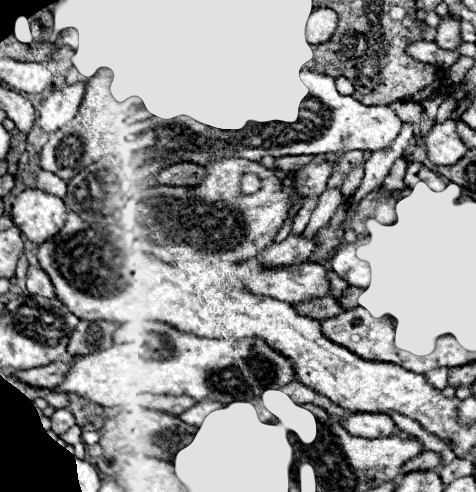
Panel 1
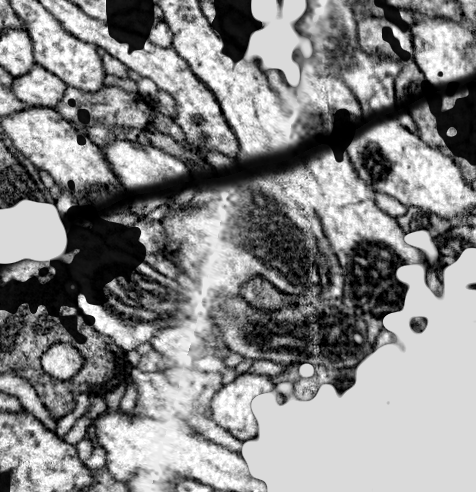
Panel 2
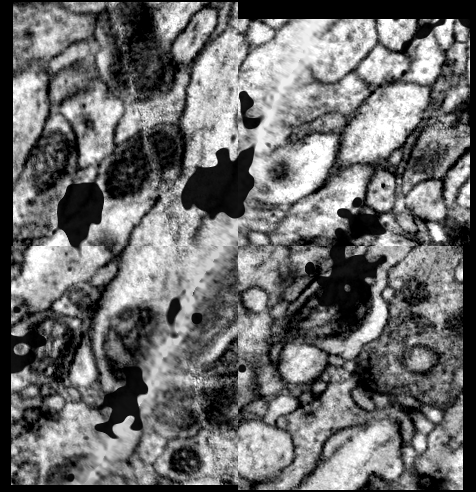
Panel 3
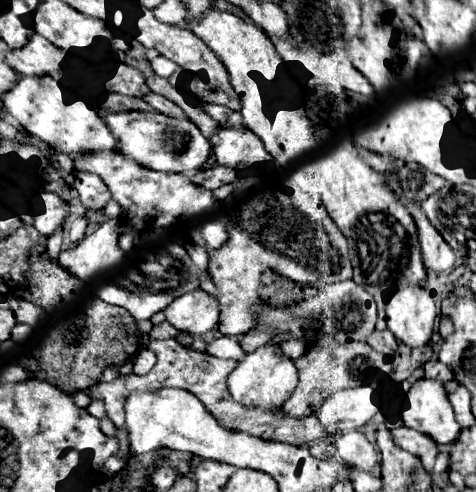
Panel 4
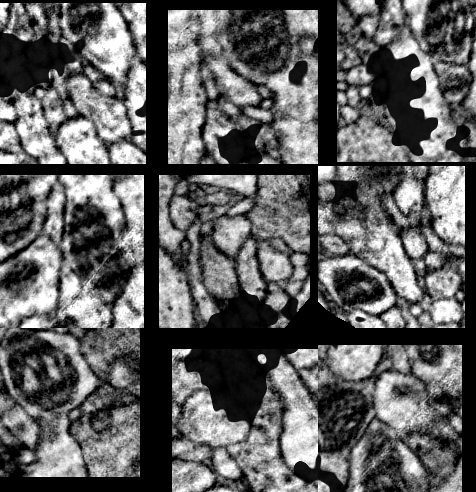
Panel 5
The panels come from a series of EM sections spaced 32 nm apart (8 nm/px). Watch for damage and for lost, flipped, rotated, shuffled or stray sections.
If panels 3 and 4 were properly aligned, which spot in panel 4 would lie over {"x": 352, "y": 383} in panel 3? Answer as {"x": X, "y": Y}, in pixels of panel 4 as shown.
{"x": 151, "y": 346}

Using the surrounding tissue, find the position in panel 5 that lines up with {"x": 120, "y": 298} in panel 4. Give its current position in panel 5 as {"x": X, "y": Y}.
{"x": 76, "y": 361}

